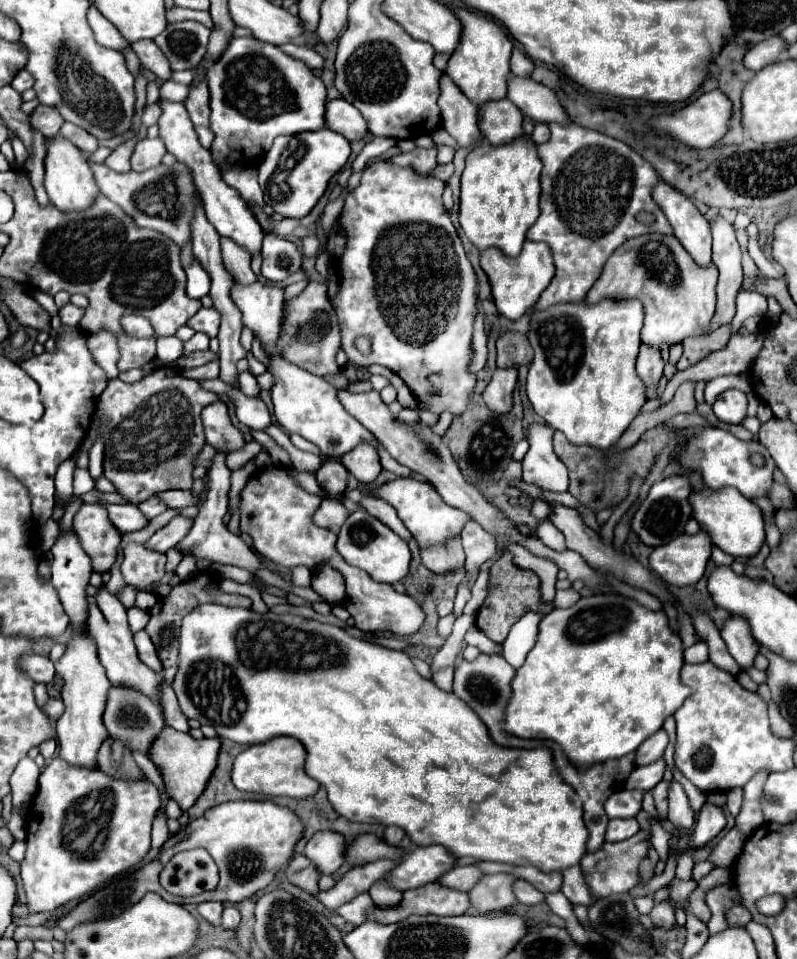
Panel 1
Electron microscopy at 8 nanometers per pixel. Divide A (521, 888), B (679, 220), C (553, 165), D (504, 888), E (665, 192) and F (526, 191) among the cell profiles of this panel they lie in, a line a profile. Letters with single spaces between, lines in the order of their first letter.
A
B E
C
D
F

